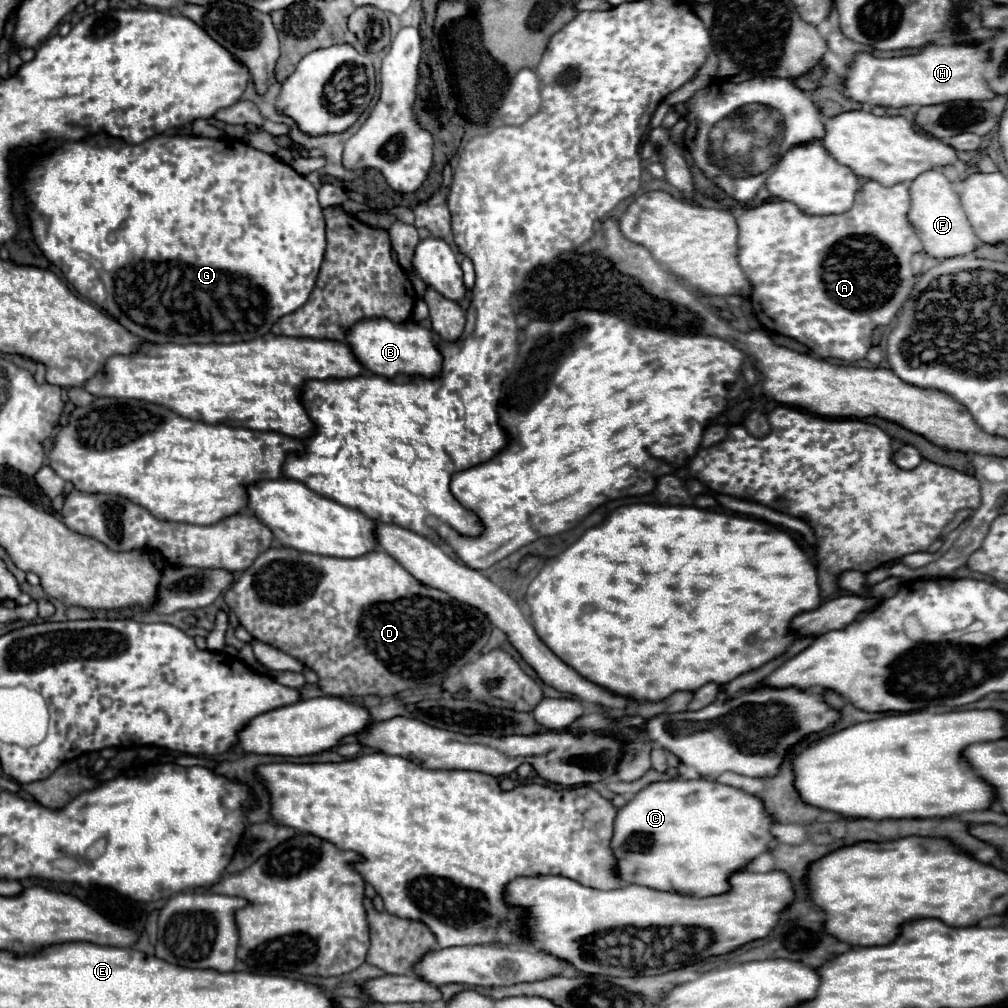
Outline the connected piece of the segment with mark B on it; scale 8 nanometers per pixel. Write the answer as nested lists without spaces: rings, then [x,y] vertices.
[[[362,318],[346,330],[346,342],[354,358],[372,374],[392,378],[396,374],[436,376],[440,372],[440,352],[434,348],[430,330],[414,322],[390,322],[388,318]]]

